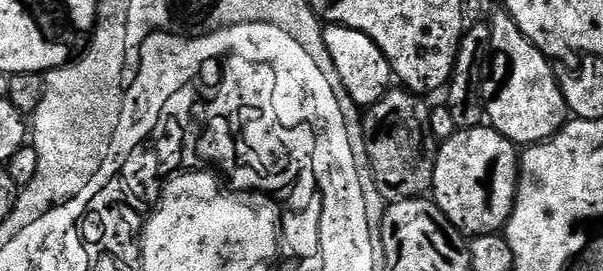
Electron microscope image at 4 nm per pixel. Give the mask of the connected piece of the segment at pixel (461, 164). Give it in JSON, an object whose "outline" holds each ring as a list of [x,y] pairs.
{"outline":[[[490,125],[456,130],[453,137],[438,144],[435,152],[435,172],[431,182],[433,201],[464,236],[502,232],[515,208],[519,161],[516,144]]]}

